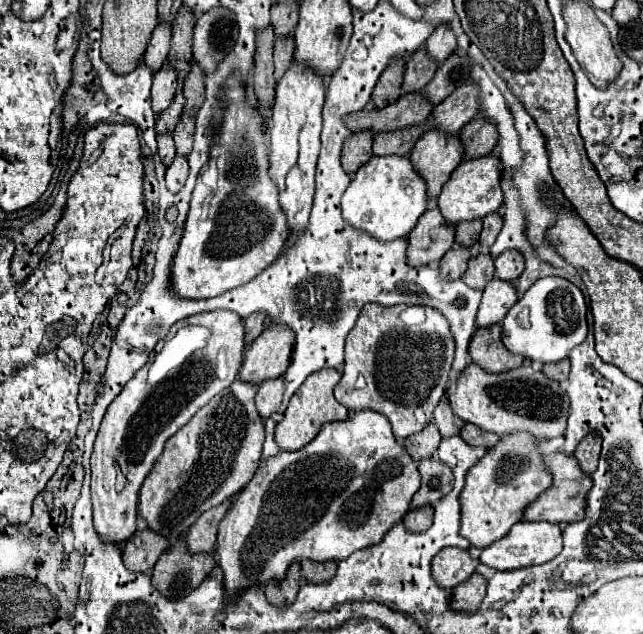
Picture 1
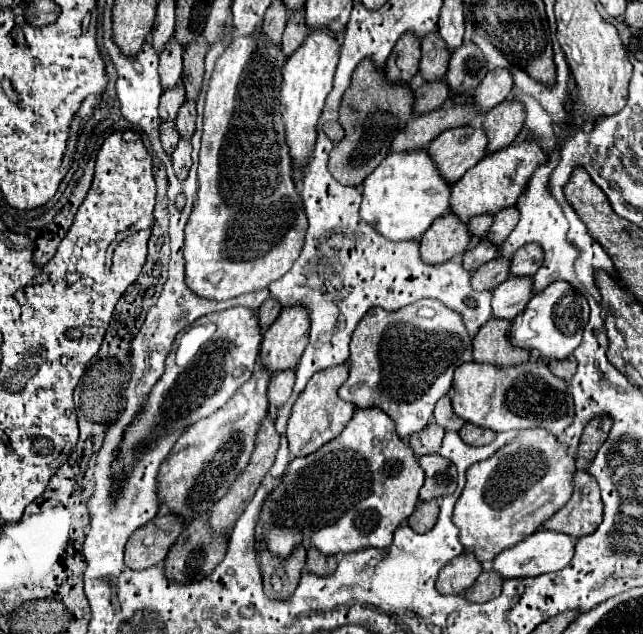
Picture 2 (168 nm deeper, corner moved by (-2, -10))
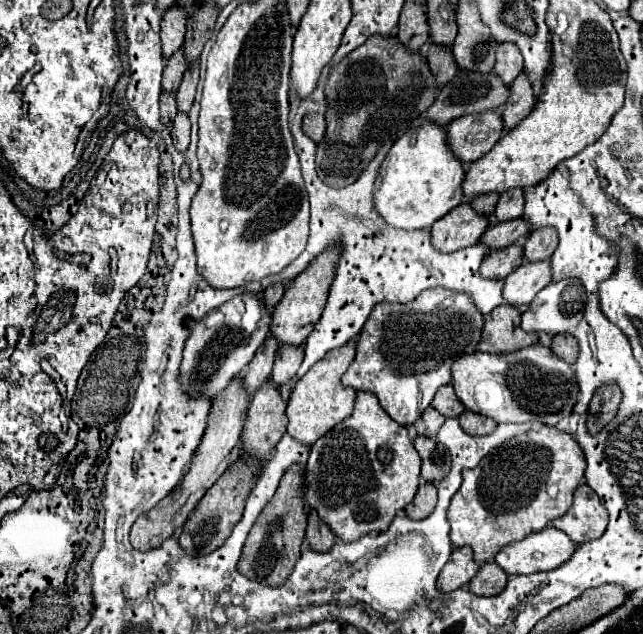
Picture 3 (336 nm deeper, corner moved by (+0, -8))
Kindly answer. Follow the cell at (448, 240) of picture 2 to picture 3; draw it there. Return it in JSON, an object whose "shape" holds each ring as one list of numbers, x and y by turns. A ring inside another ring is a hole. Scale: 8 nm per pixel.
{"shape":[[469,201,461,203,449,217,443,217,433,225,433,245,443,253,453,253,457,249,465,249,469,245,479,243,485,233,489,221,485,215,479,215]]}

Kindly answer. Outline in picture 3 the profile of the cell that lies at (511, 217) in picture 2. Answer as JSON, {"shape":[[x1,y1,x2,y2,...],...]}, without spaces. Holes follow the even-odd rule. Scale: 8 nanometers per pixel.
{"shape":[[509,189,499,197,499,203,495,207,495,217,497,223,501,221,511,221,523,215,523,207,525,207,525,195,523,189]]}

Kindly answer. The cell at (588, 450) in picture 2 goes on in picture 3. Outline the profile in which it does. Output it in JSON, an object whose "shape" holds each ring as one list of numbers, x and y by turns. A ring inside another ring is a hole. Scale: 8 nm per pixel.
{"shape":[[615,383,603,385,595,391,587,413,587,429,591,435,597,435,605,427,605,423,609,423,615,417,621,397,621,389]]}

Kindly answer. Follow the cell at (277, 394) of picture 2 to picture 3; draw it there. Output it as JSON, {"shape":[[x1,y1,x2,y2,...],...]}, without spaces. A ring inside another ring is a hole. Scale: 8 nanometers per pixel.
{"shape":[[281,345,277,349,277,357,275,357,275,365,273,365,273,373,271,373,271,379,277,383,277,385,283,385,285,381,289,381,301,361,303,361,303,347,301,345]]}

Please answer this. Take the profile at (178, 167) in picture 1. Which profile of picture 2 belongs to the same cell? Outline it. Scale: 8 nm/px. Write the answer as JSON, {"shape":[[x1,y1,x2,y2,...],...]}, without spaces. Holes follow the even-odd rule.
{"shape":[[181,139,179,145,175,147,171,159,173,159,175,175,179,177,179,181,183,181,187,177,187,173,189,173,189,167,191,167,191,143]]}

